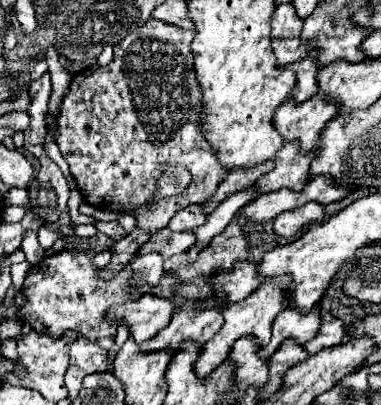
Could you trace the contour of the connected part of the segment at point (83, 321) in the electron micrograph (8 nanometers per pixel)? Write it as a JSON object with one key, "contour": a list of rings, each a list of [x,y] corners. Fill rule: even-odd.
{"contour":[[[63,250],[59,254],[47,256],[43,262],[31,266],[21,294],[27,298],[27,304],[19,310],[19,318],[29,322],[35,332],[47,336],[61,336],[63,330],[79,330],[89,340],[97,340],[103,350],[111,352],[115,346],[117,324],[113,320],[105,320],[105,312],[111,306],[127,304],[141,298],[151,288],[133,288],[131,278],[133,270],[129,264],[119,270],[111,280],[101,278],[101,268],[95,268],[87,254],[79,250]]]}

